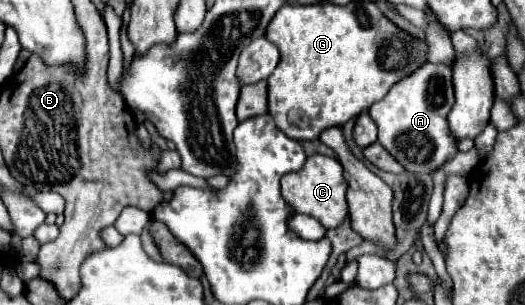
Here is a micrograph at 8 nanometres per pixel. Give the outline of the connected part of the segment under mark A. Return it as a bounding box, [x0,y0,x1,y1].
[368,62,458,174]

